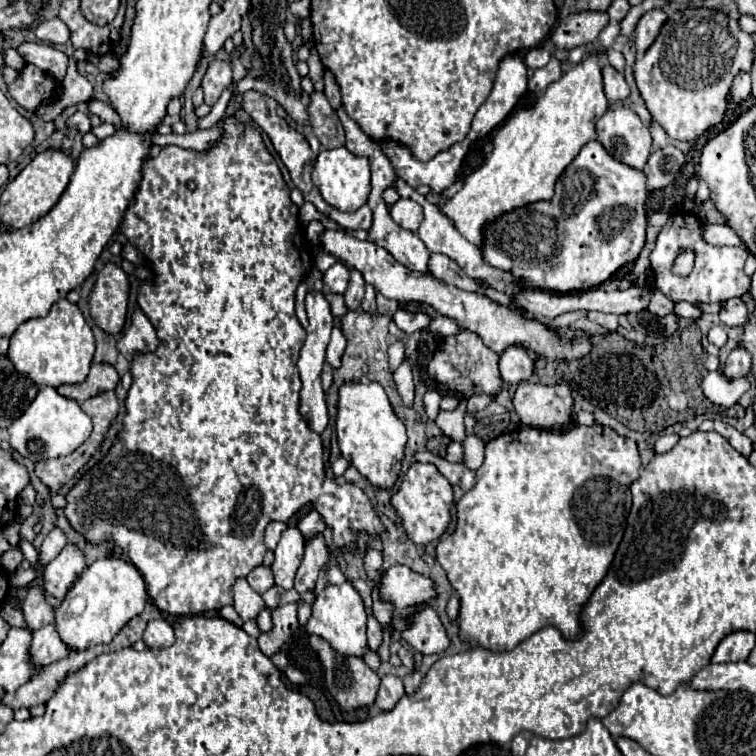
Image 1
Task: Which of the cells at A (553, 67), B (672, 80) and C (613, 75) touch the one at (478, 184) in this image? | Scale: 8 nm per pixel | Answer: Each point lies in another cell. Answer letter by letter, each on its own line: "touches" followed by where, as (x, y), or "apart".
A: touches (549, 84)
B: apart
C: touches (603, 86)

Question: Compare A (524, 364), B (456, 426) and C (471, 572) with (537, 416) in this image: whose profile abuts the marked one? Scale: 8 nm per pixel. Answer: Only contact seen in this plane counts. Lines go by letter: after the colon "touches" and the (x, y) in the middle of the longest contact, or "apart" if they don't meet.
A: touches (521, 382)
B: apart
C: touches (543, 427)

